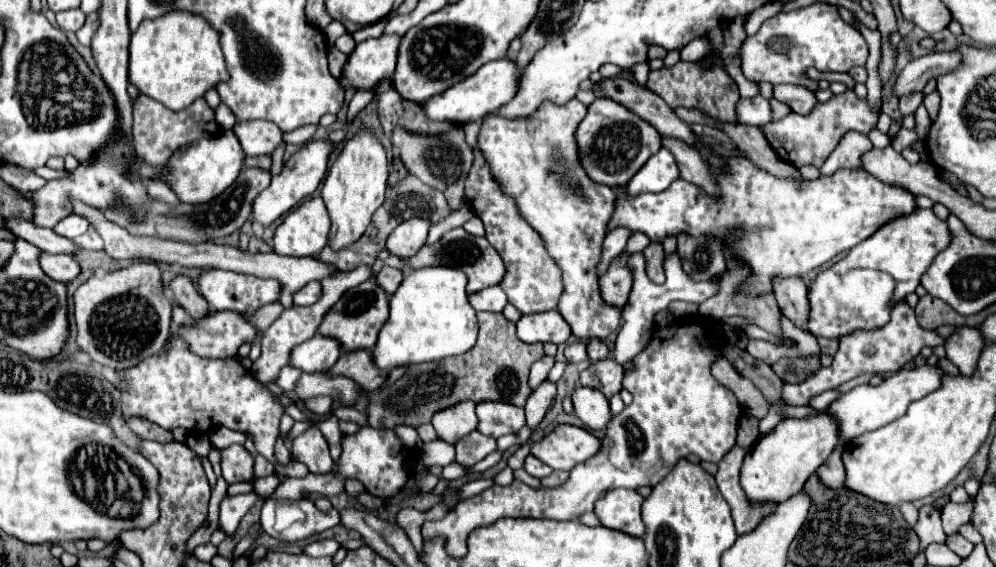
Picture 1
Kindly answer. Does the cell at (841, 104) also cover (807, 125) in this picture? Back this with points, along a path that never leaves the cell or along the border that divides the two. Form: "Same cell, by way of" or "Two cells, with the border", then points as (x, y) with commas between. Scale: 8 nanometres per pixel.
Same cell, by way of (824, 117)

